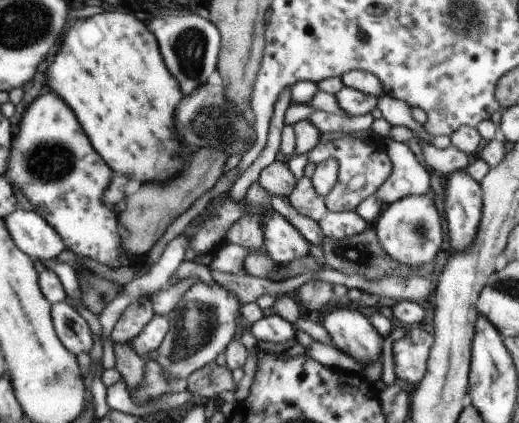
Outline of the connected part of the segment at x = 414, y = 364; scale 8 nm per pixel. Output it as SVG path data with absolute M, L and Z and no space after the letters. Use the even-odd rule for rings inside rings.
M413 328L405 338L392 344L395 374L409 384L418 385L425 376L427 359L435 342L433 334Z

